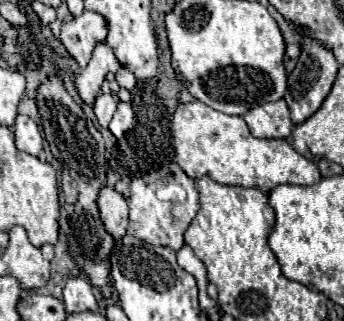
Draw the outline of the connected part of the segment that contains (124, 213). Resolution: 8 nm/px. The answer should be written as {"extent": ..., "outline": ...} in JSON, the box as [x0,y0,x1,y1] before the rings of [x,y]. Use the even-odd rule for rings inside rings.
{"extent":[98,187,128,237],"outline":[[[104,187],[98,197],[100,219],[112,237],[120,237],[116,233],[126,233],[128,227],[128,201],[112,187]]]}

